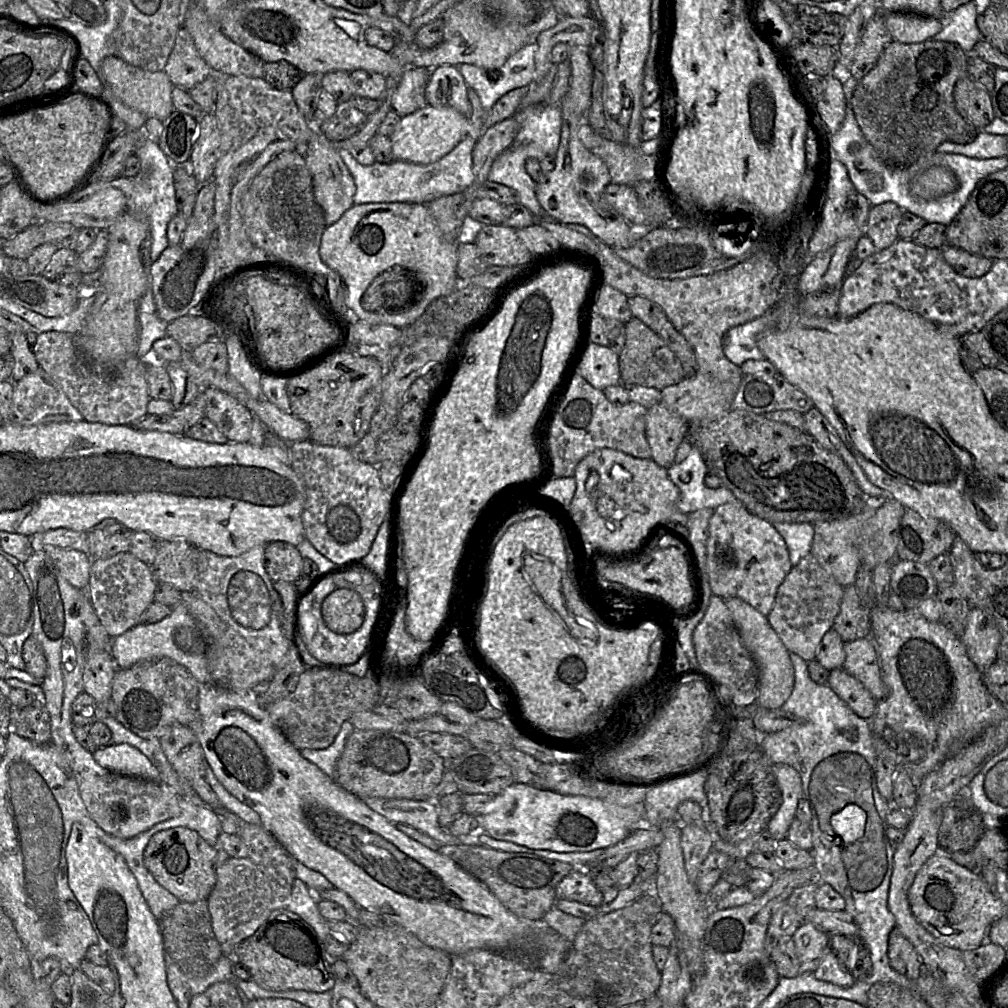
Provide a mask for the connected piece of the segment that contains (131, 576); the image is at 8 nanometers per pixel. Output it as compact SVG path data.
M130 552L119 553L106 559L92 559L88 598L112 640L140 624L141 616L154 602L158 584L150 565Z

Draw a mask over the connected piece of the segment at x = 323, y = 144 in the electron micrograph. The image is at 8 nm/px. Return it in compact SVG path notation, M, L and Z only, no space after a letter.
M321 132L314 134L306 144L305 161L312 176L314 197L324 212L328 226L336 223L353 205L356 192L354 179L332 142Z

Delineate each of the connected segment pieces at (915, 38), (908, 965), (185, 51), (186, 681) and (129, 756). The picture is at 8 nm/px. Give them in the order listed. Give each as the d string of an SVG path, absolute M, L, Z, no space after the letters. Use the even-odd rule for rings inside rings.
M886 13L886 26L892 40L900 43L920 43L933 38L943 28L943 18L903 16Z
M895 927L889 934L888 957L890 966L910 980L920 975L921 960L914 946Z
M184 27L177 33L164 72L175 87L187 91L214 73L200 56L191 35Z
M164 657L141 661L127 669L117 669L112 694L103 712L116 718L124 727L146 740L158 740L174 724L190 727L199 718L200 683L176 661Z
M129 744L97 748L93 757L99 765L113 772L145 780L160 780L157 767L141 751Z

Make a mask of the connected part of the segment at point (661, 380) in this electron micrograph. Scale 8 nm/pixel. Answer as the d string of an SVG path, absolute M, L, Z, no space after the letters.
M632 317L625 323L626 340L619 354L622 385L641 385L659 391L678 384L685 373L677 356L668 348L663 339L638 318Z

